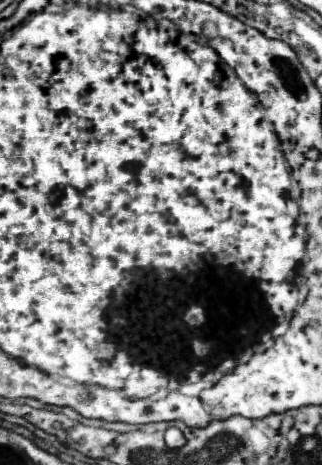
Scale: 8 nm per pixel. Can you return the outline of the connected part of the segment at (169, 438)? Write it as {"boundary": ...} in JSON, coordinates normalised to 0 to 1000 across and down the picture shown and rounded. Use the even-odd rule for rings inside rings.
{"boundary":[[[528,918],[528,923],[516,927],[509,944],[516,944],[516,957],[522,957],[528,966],[559,966],[565,957],[578,957],[578,940],[571,940],[565,927],[547,923],[547,918]]]}

